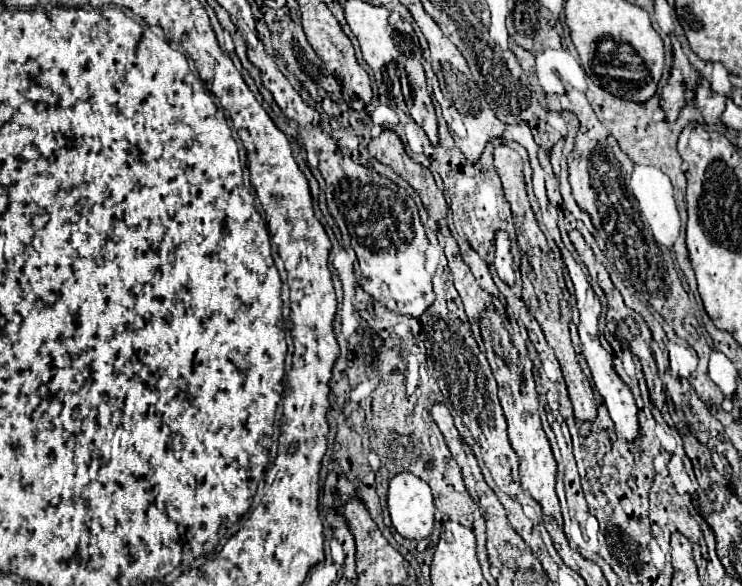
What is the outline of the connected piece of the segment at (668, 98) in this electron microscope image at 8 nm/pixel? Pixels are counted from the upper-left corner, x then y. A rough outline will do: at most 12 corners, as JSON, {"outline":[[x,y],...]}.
{"outline":[[681,83],[661,89],[661,107],[667,121],[675,121],[685,105]]}

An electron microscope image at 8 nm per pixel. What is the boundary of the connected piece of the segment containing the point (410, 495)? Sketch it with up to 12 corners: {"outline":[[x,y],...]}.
{"outline":[[397,473],[387,507],[401,537],[433,529],[433,495],[423,479]]}

